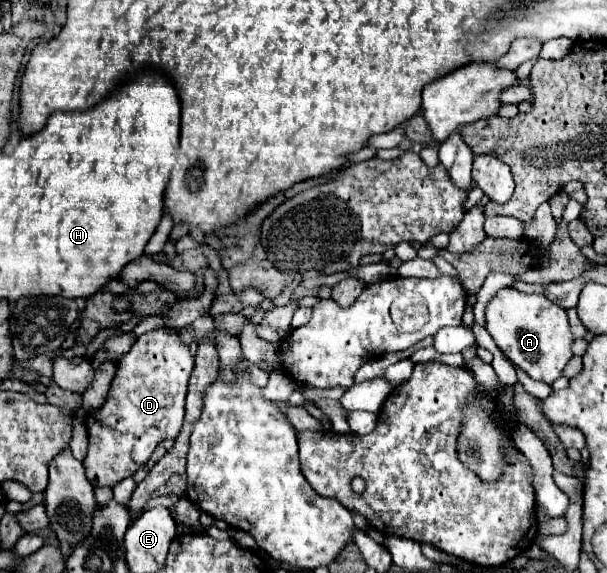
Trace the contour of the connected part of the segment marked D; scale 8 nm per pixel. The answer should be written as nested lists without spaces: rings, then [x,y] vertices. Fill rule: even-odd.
[[[159,327],[141,335],[135,341],[131,351],[121,359],[121,363],[117,363],[117,371],[111,381],[111,389],[105,403],[99,409],[89,411],[85,417],[89,451],[87,457],[83,459],[83,465],[87,471],[87,479],[95,487],[113,487],[121,479],[131,477],[141,465],[149,461],[151,453],[161,441],[177,437],[185,419],[185,395],[191,371],[193,371],[193,355],[189,351],[189,345],[175,329]]]

